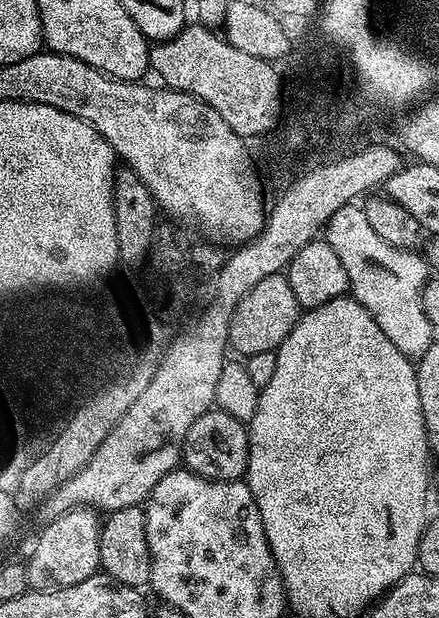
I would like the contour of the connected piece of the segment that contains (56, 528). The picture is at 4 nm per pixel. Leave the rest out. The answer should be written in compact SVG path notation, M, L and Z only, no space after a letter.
M77 508L55 515L51 520L53 522L37 536L32 555L26 558L28 584L33 590L53 590L66 588L70 584L82 584L82 580L100 570L98 540L101 515L91 508Z

